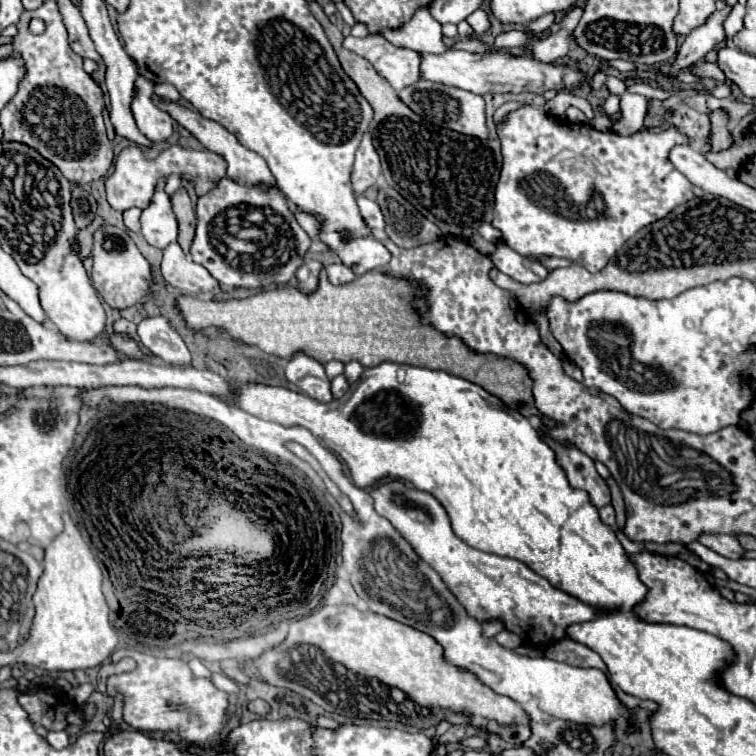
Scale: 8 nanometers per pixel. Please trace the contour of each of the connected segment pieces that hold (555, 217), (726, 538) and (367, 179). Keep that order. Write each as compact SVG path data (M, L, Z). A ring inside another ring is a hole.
M521 106L509 114L503 116L503 120L497 124L497 134L501 140L501 152L503 152L503 168L501 168L501 176L499 176L499 184L495 188L495 220L491 222L495 228L499 228L503 232L503 242L507 246L511 246L515 252L519 252L521 256L557 256L557 258L567 258L571 262L583 264L589 272L599 272L613 256L615 252L631 238L635 236L641 228L649 226L655 220L661 220L663 216L667 216L675 206L691 200L693 192L693 184L679 172L673 168L673 164L667 160L667 152L675 146L675 144L685 144L691 142L689 138L685 138L683 134L679 134L677 128L669 128L663 132L635 132L631 136L619 136L615 132L599 132L589 124L571 124L567 120L561 120L553 114L549 114L543 108L535 108L535 106ZM599 198L603 208L601 210L591 210L591 202Z
M703 534L699 538L701 544L705 544L707 548L711 548L713 552L725 556L725 558L731 558L731 560L739 560L743 558L743 546L739 544L739 540L735 536L729 536L729 534Z
M365 132L361 146L357 150L355 156L355 164L353 164L353 174L351 174L351 182L353 182L353 190L357 194L363 194L369 186L375 184L377 176L381 174L381 166L379 166L379 154L373 146L373 138L369 132Z

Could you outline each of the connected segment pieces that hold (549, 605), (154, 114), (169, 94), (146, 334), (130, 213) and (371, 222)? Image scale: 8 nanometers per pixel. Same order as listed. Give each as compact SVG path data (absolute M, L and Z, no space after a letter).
M383 480L369 488L369 494L377 514L393 524L393 528L413 546L417 556L441 576L457 602L477 622L501 620L505 630L515 632L523 644L531 642L533 648L549 648L555 642L569 638L567 628L571 624L581 624L599 616L599 610L551 586L523 562L471 548L453 532L447 510L429 492L409 488L401 480Z
M139 76L139 80L135 82L135 96L133 96L131 110L135 116L137 128L149 140L161 142L173 134L173 118L161 112L159 108L155 108L155 104L151 102L151 94L153 94L153 82Z
M167 82L155 84L155 92L157 92L159 96L163 96L163 98L167 98L167 100L175 100L175 102L181 98L179 92L177 92L177 88L171 86L171 84L167 84Z
M151 316L141 320L137 326L137 336L149 352L153 352L155 356L169 364L191 362L191 354L183 338L165 316Z
M129 208L127 212L123 212L123 220L125 220L125 226L133 232L139 232L139 214L141 210L139 208Z
M363 196L357 198L357 204L361 204L359 208L361 208L361 214L363 214L363 220L367 222L367 226L377 236L383 236L383 224L381 224L381 210L379 210L379 206L373 200L363 198Z

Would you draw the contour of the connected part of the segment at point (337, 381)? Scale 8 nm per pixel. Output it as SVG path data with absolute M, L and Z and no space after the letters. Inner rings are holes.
M339 374L337 378L333 378L333 382L331 382L331 392L333 392L335 398L341 398L341 396L347 392L347 388L349 388L349 382L347 382L345 374Z

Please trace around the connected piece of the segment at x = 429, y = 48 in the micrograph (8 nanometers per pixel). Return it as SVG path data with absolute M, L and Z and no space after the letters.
M419 8L405 28L395 32L383 32L383 36L395 46L411 48L421 54L445 54L449 48L443 42L441 24L431 16L427 8Z

